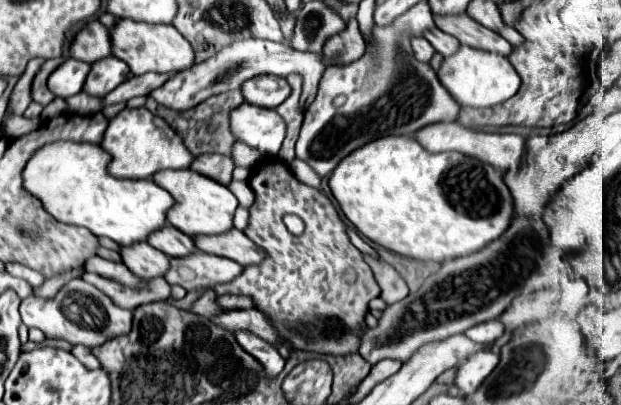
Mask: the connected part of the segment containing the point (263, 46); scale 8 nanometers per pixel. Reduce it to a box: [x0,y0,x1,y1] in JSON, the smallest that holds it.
[150,40,324,110]

